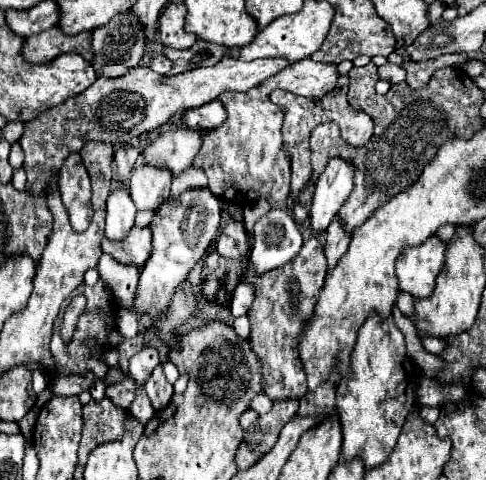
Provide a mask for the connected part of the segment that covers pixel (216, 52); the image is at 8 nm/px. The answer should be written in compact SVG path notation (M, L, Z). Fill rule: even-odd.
M198 39L190 49L184 49L184 51L164 47L164 55L170 57L170 61L172 61L172 69L170 69L170 73L166 73L166 77L178 75L178 73L184 73L184 71L190 71L196 67L216 65L226 55L226 51L228 51L226 47L220 47L220 45L202 41L202 39Z

